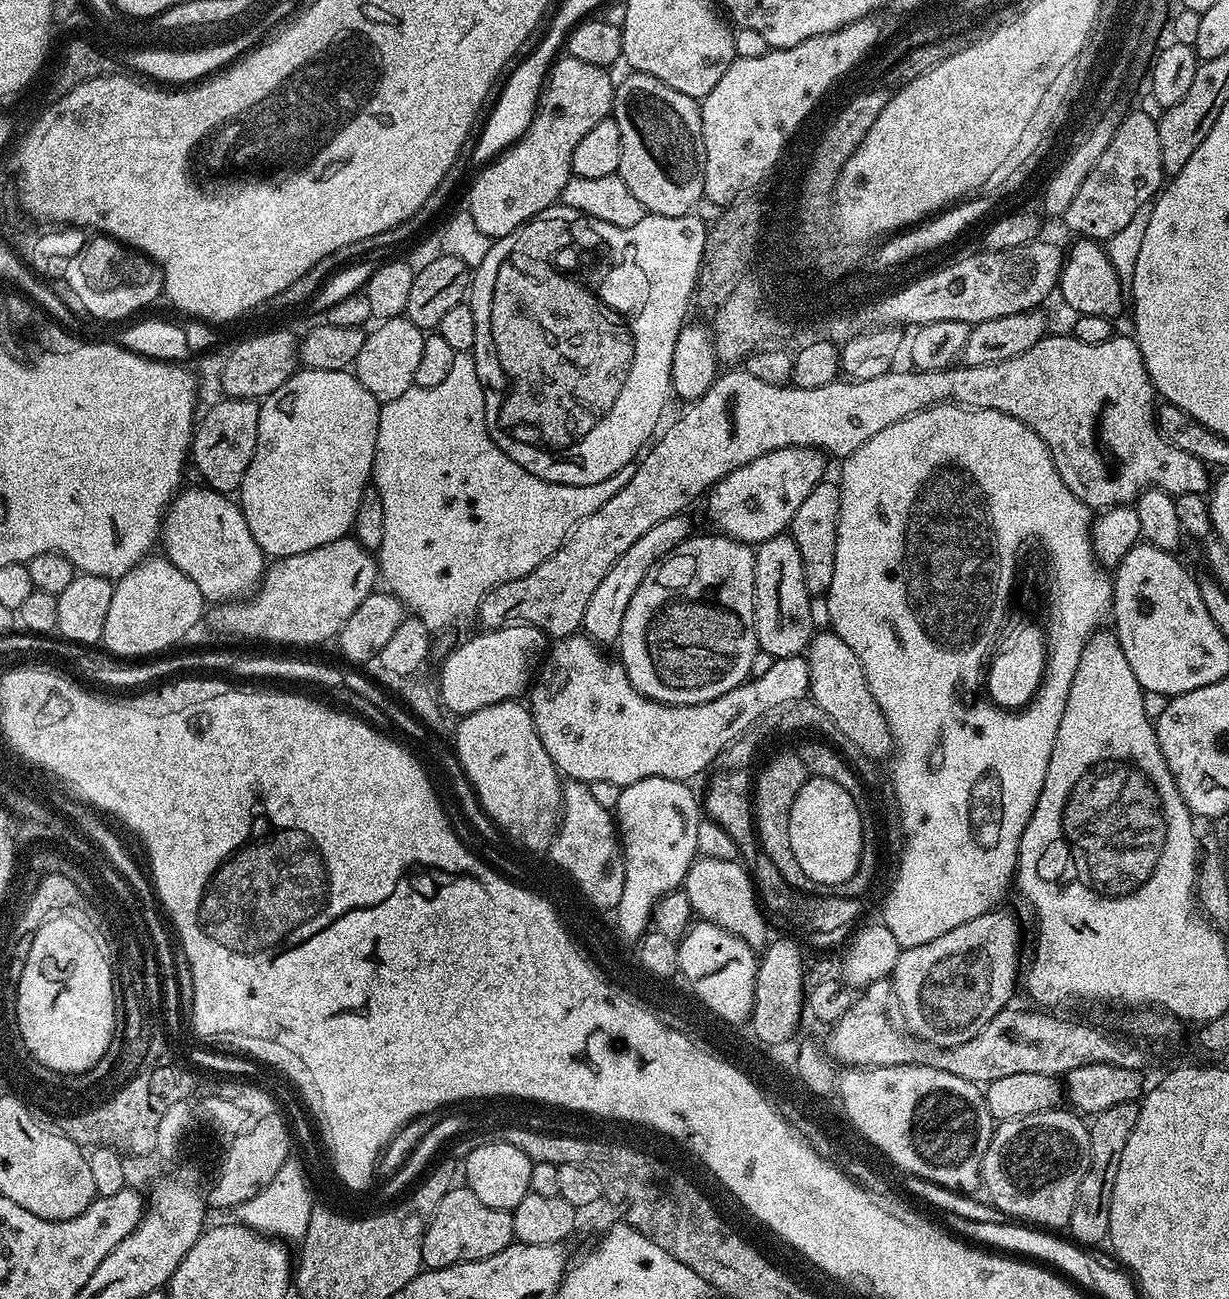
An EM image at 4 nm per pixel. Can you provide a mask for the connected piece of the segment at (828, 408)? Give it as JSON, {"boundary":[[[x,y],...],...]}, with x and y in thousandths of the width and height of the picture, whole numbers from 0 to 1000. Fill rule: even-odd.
{"boundary":[[[871,257],[856,258],[849,258],[841,263],[841,266],[838,266],[838,269],[806,282],[775,282],[761,283],[756,286],[727,285],[714,288],[714,291],[694,293],[687,296],[678,294],[665,299],[620,294],[620,291],[614,291],[614,288],[605,285],[592,285],[590,289],[589,287],[583,289],[578,300],[562,309],[557,313],[560,315],[557,320],[552,321],[540,333],[536,333],[537,339],[535,336],[517,357],[516,368],[513,368],[513,371],[509,371],[509,374],[506,374],[506,377],[503,377],[503,380],[500,380],[493,390],[483,393],[480,399],[474,399],[458,420],[448,426],[441,436],[431,439],[431,442],[425,445],[407,450],[394,458],[394,463],[389,469],[393,483],[402,484],[420,480],[430,480],[431,483],[439,483],[446,491],[468,490],[475,480],[477,463],[480,463],[480,457],[483,457],[487,448],[493,445],[493,439],[496,439],[496,436],[500,436],[500,433],[503,433],[503,430],[506,430],[506,426],[509,426],[509,423],[513,423],[513,420],[516,420],[516,417],[519,417],[519,414],[522,414],[529,405],[539,402],[539,399],[554,396],[562,385],[568,384],[570,381],[570,384],[598,360],[607,359],[614,353],[634,345],[666,345],[675,352],[686,353],[695,349],[698,343],[711,337],[714,331],[721,331],[721,328],[727,328],[727,325],[736,323],[745,317],[771,309],[786,314],[812,316],[824,320],[828,326],[841,331],[841,334],[851,340],[851,346],[854,346],[854,353],[864,371],[867,371],[869,376],[887,393],[920,389],[933,376],[944,376],[954,383],[982,380],[985,366],[983,370],[984,361],[980,355],[972,353],[972,349],[965,349],[965,346],[956,345],[941,328],[939,312],[942,303],[937,298],[924,261],[920,258],[906,257],[900,263],[887,266],[884,263],[877,263]]]}

